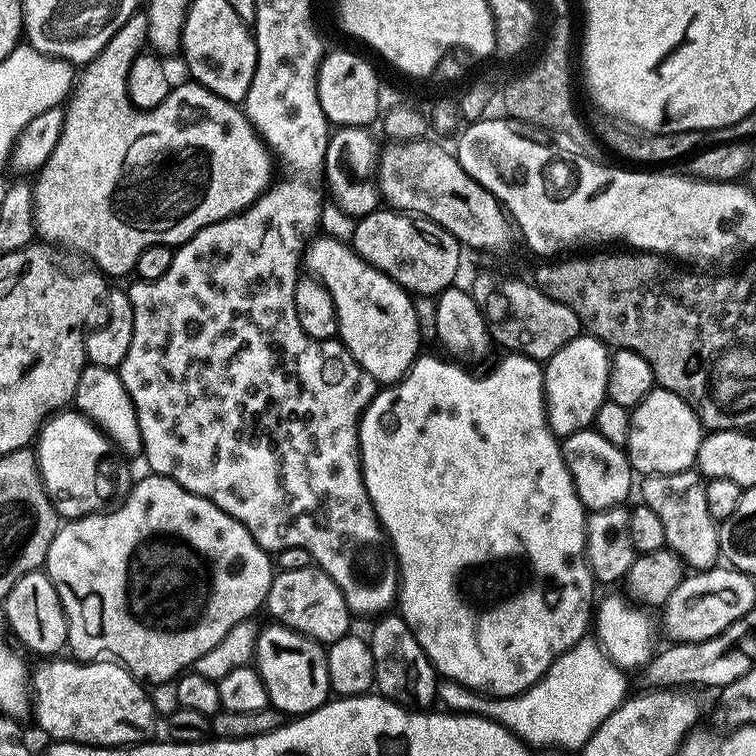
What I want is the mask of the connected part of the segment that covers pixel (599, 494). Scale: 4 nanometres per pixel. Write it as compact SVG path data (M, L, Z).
M594 430L575 432L563 437L564 461L572 475L576 493L585 509L597 512L603 508L614 508L625 503L624 499L634 492L634 473L625 449L606 442L602 434Z

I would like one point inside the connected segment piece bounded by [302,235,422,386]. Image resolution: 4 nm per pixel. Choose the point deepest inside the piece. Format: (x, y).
(375, 318)

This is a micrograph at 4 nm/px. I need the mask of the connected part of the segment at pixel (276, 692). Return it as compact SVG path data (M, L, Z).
M279 622L269 623L269 628L261 627L256 639L254 667L260 673L266 686L268 702L285 717L304 716L327 704L330 699L325 645L308 636L303 636L293 628Z

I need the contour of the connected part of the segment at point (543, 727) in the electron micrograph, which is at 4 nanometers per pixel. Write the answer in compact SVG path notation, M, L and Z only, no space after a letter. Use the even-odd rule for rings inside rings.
M595 639L579 640L569 652L552 661L534 686L517 696L489 698L453 680L436 682L436 700L449 712L471 712L488 716L506 726L533 749L574 748L580 750L606 718L618 710L629 695L628 680Z

